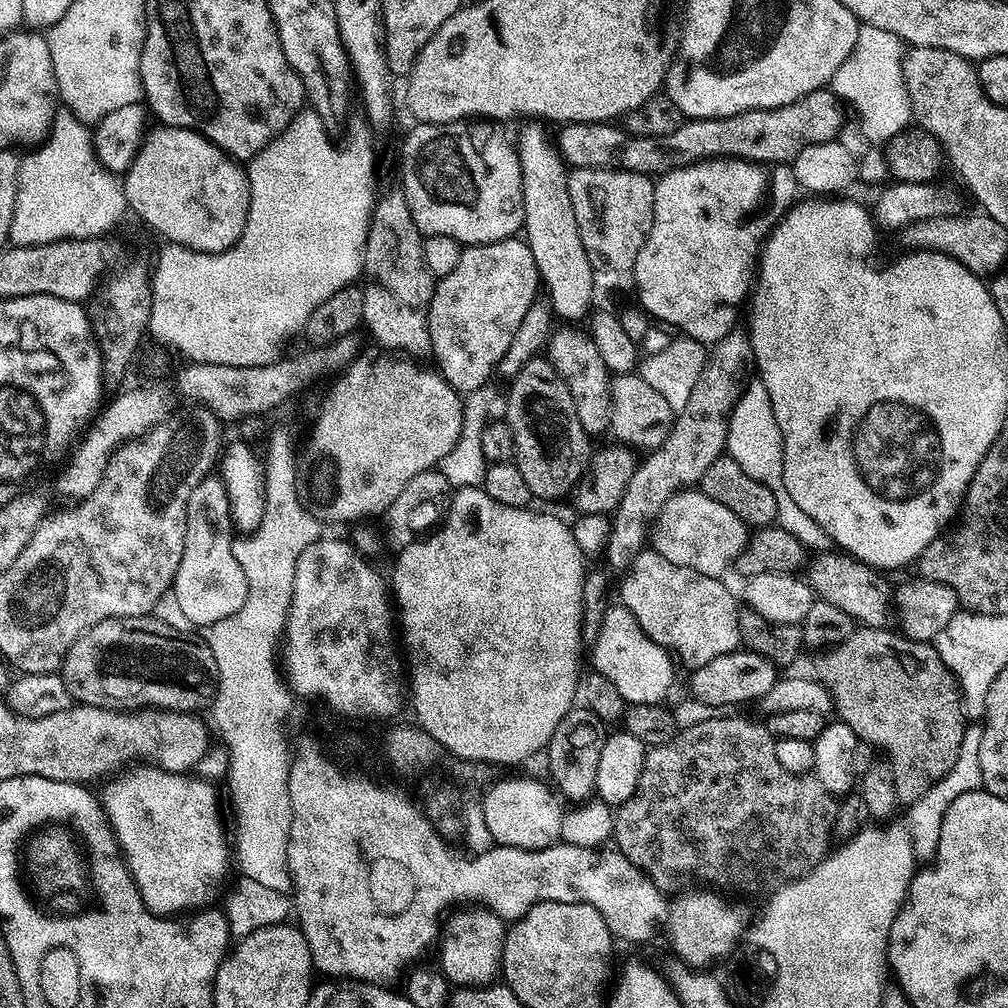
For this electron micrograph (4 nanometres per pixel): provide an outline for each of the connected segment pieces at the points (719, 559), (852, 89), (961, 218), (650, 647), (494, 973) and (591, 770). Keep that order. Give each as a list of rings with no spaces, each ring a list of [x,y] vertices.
[[[695,488],[676,492],[664,504],[657,517],[652,546],[668,562],[704,572],[707,577],[723,579],[726,573],[735,571],[749,542],[747,525],[732,510]]]
[[[864,26],[860,29],[854,50],[832,75],[831,91],[856,111],[861,134],[876,144],[892,141],[909,127],[912,120],[912,107],[904,85],[905,57],[905,45],[898,37],[886,30]]]
[[[983,212],[964,215],[953,214],[920,221],[909,229],[910,240],[913,243],[911,245],[921,251],[940,252],[948,257],[954,257],[956,261],[961,261],[968,270],[979,276],[988,276],[999,271],[1006,262],[1004,260],[1006,229]]]
[[[610,606],[606,610],[606,618],[602,618],[602,630],[598,630],[598,638],[591,645],[590,652],[591,667],[610,678],[618,694],[622,694],[629,705],[658,704],[665,699],[663,696],[672,684],[673,657],[645,634],[628,608]]]
[[[472,906],[465,912],[456,912],[442,924],[439,971],[452,986],[487,986],[497,979],[504,953],[505,921],[493,914],[487,906]]]
[[[574,706],[562,718],[562,722],[558,722],[558,730],[554,730],[550,738],[546,755],[548,755],[548,772],[553,780],[551,783],[565,801],[573,800],[572,804],[579,806],[593,799],[598,778],[598,758],[602,758],[605,735],[604,721],[590,714],[590,710]]]

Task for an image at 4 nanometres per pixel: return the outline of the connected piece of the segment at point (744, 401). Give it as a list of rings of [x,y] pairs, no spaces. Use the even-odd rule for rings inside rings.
[[[752,378],[752,381],[748,384],[748,389],[743,392],[744,389],[739,393],[735,403],[733,403],[728,417],[727,455],[732,456],[734,462],[738,462],[738,466],[742,466],[742,470],[746,470],[746,474],[750,474],[750,478],[762,482],[762,486],[766,486],[772,491],[774,494],[774,502],[778,502],[781,513],[795,513],[796,503],[794,502],[794,498],[790,498],[790,494],[786,494],[786,486],[782,478],[784,443],[782,442],[782,434],[778,430],[778,422],[774,418],[774,406],[770,402],[770,394],[766,394],[766,386],[759,378]]]

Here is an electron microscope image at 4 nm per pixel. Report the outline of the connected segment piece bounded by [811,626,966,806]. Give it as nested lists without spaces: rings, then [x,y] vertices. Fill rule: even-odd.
[[[860,626],[857,627],[855,632],[851,632],[842,643],[825,647],[823,650],[817,651],[815,655],[816,657],[812,660],[813,670],[811,669],[811,671],[814,673],[815,679],[819,680],[821,684],[825,684],[831,692],[835,711],[837,713],[840,711],[844,715],[841,717],[852,718],[848,716],[857,716],[860,720],[888,720],[888,754],[886,754],[886,760],[893,768],[894,789],[897,790],[897,798],[901,805],[911,806],[915,800],[925,796],[939,780],[946,778],[946,774],[950,774],[954,762],[958,762],[958,750],[962,750],[966,717],[961,709],[961,694],[958,691],[956,679],[939,656],[935,643],[909,640],[906,635],[900,632],[899,634],[896,633],[896,630]]]

